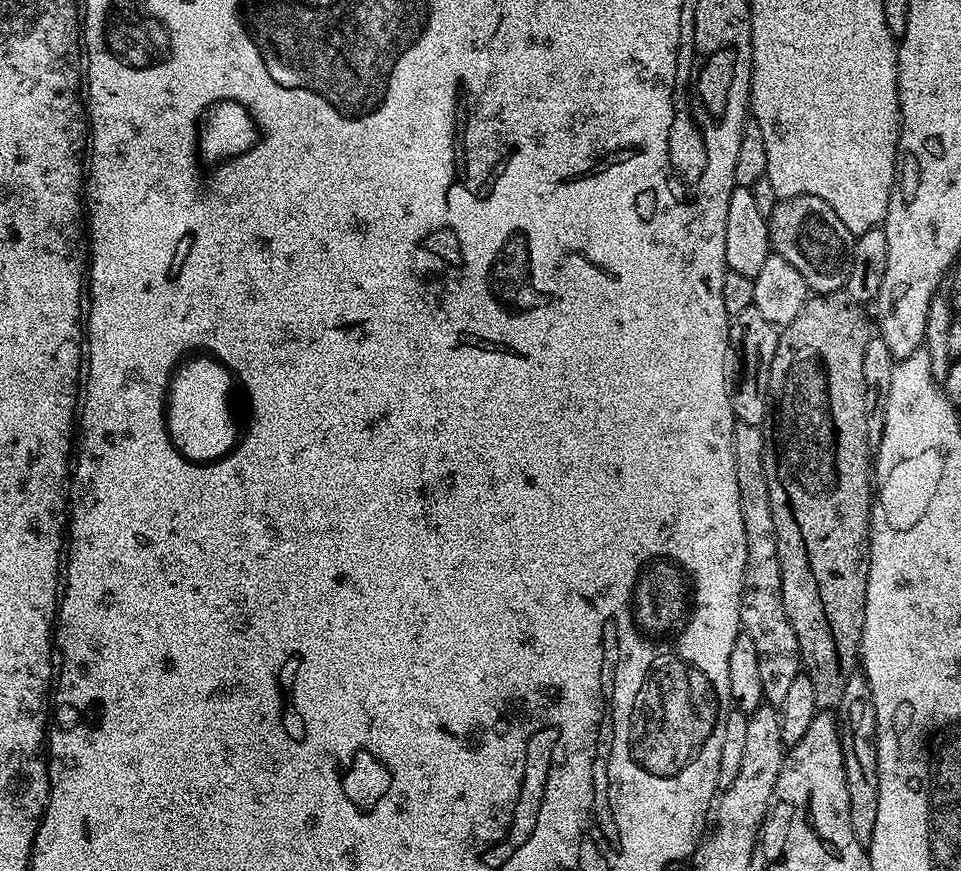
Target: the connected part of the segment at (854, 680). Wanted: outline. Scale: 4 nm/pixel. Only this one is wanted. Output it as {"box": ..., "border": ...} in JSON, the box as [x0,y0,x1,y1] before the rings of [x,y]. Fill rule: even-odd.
{"box":[838,670,878,846],"border":[[[855,670],[846,682],[846,691],[838,705],[838,723],[846,770],[846,790],[850,790],[850,826],[854,826],[854,838],[867,846],[874,838],[874,822],[878,822],[878,758],[874,694],[863,671]]]}

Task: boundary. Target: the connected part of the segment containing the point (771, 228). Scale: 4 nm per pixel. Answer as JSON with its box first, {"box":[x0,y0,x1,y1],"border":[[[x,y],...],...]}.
{"box":[768,196,854,293],"border":[[[795,196],[777,200],[774,214],[768,217],[768,239],[771,251],[786,258],[786,262],[806,278],[813,293],[839,292],[847,285],[854,237],[846,230],[846,222],[842,222],[822,198]]]}

